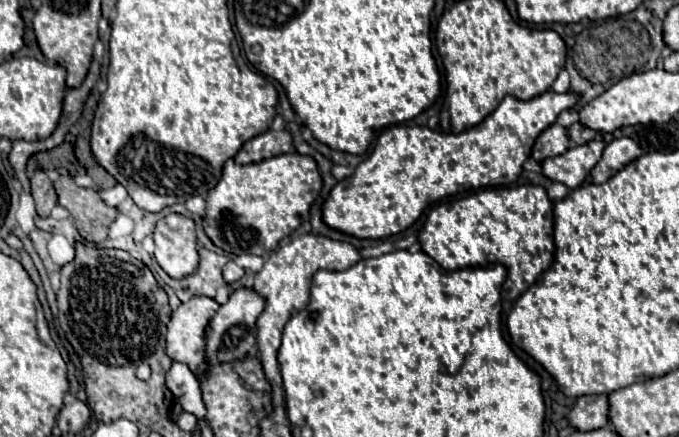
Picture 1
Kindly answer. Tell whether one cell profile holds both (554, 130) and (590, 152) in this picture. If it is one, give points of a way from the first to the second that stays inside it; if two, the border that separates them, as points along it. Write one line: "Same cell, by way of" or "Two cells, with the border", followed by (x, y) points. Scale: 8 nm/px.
Two cells, with the border (540, 164), (549, 157), (557, 157), (557, 155), (562, 155), (563, 153), (565, 153), (565, 151), (567, 151), (567, 149), (570, 149), (571, 145)

